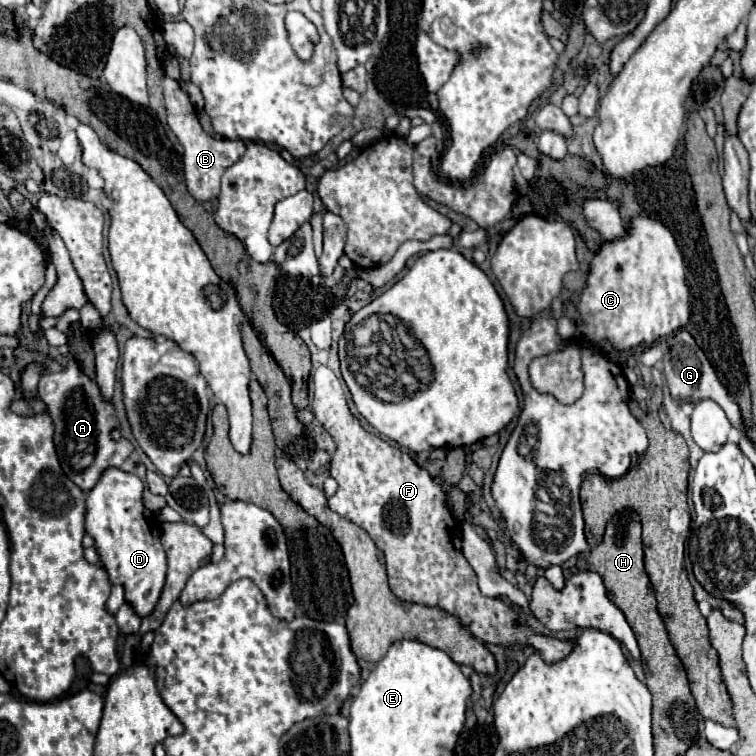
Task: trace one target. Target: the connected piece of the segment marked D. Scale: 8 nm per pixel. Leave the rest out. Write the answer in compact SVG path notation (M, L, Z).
M108 467L86 501L86 533L96 541L96 551L108 571L110 583L120 583L124 587L126 601L134 605L140 617L154 609L166 579L166 553L160 543L160 523L146 511L142 493L144 483L138 475Z

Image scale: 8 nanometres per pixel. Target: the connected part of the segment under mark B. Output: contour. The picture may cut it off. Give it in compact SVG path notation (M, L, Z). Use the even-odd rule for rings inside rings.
M164 79L164 99L166 99L166 111L168 111L168 125L172 133L182 141L184 145L184 177L188 191L198 201L208 201L218 197L220 193L220 177L222 173L232 167L244 153L246 143L244 141L230 141L230 139L216 139L200 127L200 121L196 117L194 105L190 103L188 95L180 89L180 83L174 79Z

